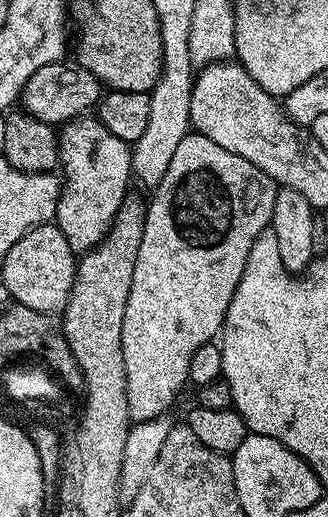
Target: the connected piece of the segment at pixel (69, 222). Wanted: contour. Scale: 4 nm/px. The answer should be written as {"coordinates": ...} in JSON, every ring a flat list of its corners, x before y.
{"coordinates":[[91,113,62,124,58,137,63,180,53,222,61,229,61,233,65,233,65,241,69,241,69,249,73,249,76,253,91,251,109,233,121,205,128,198,127,186,133,183,132,148,125,141,121,141,121,137,113,137,113,133,109,133,102,119]]}

